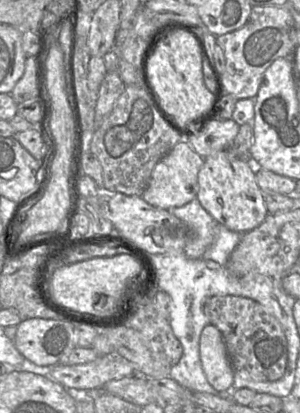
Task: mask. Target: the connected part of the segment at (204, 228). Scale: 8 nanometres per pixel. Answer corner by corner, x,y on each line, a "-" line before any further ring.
195,198
181,207
169,211
183,221
190,230
190,239
183,254
190,259
202,257
215,237
215,226
221,225
201,206

